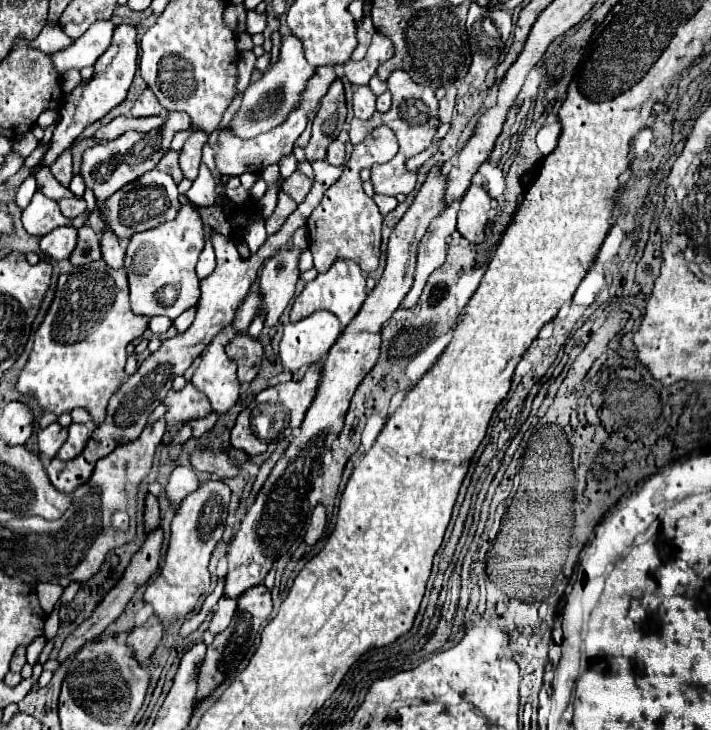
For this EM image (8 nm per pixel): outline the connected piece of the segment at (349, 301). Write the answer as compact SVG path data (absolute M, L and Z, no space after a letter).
M338 259L332 263L332 267L326 273L318 273L318 277L314 281L308 281L304 291L294 299L292 311L290 311L290 321L300 321L308 315L312 315L314 311L326 309L330 313L334 313L340 323L346 327L354 315L360 311L362 303L366 299L366 277L360 269L360 265L356 261L348 261L348 259Z

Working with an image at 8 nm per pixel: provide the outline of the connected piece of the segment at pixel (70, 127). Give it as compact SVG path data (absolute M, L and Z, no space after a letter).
M118 25L114 29L110 47L102 53L102 57L98 57L98 61L94 65L94 77L90 81L86 81L86 83L80 83L70 95L66 95L64 105L60 107L60 117L62 119L54 129L54 135L50 139L46 155L42 157L40 165L36 165L36 169L32 169L32 173L38 173L42 167L50 167L58 159L58 155L72 145L72 141L84 131L86 125L102 119L110 109L114 109L116 105L120 105L126 99L128 87L130 87L134 71L136 71L136 57L138 57L136 27Z

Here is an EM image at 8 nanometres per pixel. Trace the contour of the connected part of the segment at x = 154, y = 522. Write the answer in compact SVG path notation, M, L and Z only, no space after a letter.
M146 495L144 507L144 526L146 534L160 526L160 505L154 495Z

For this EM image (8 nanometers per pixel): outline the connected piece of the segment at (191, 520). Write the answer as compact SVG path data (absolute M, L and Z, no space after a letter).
M218 479L204 481L198 487L198 491L190 493L180 503L178 513L172 519L172 535L164 567L144 591L144 603L154 607L154 615L160 621L186 617L188 613L194 611L194 605L200 599L200 595L208 591L210 587L208 561L212 549L222 537L224 523L228 517L228 503L230 503L230 487Z

